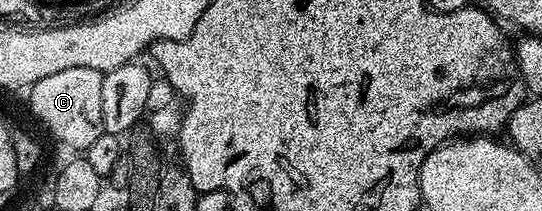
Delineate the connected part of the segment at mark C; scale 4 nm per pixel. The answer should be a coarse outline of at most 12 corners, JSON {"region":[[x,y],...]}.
{"region":[[71,66],[28,89],[33,116],[69,148],[105,131],[103,78]]}

